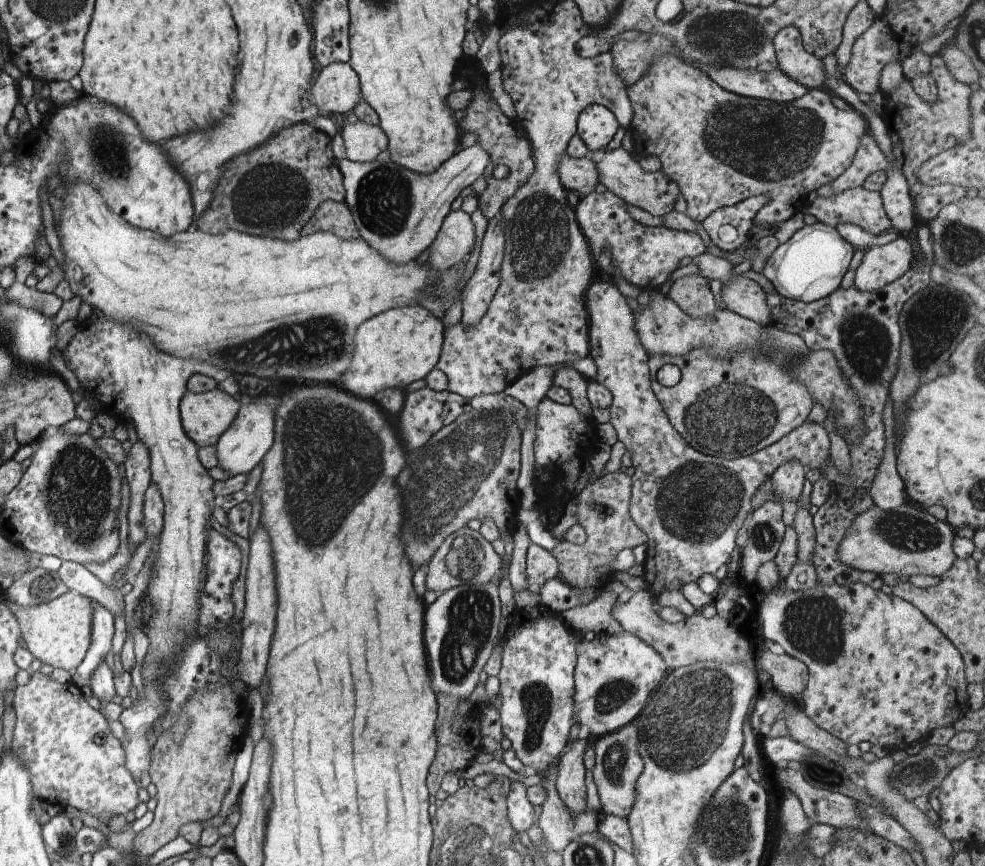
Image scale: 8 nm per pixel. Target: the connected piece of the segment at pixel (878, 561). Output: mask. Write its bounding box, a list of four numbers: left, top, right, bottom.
[838,502,957,578]

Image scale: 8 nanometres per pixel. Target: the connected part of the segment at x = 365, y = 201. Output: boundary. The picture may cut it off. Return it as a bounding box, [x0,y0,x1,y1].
[338,144,489,264]

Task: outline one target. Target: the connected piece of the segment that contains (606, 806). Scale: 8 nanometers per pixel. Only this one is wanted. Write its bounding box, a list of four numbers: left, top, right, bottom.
[592,724,644,818]

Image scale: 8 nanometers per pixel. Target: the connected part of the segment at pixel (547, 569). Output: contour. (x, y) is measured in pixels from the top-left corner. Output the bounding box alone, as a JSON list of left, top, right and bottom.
[526,543,558,594]

